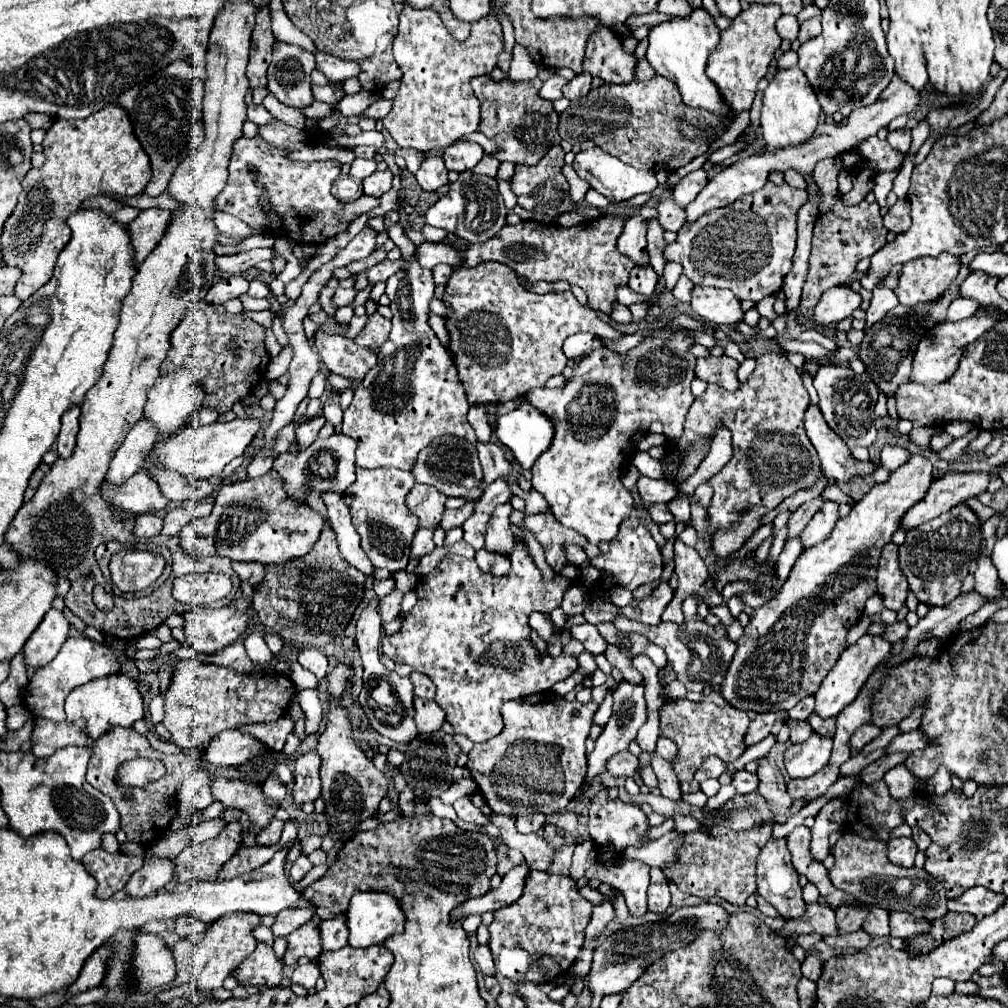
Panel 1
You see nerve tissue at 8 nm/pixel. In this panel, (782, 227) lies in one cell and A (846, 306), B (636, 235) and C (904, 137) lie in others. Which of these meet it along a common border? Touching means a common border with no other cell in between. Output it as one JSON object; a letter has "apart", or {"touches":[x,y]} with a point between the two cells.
{"A":"apart","B":"apart","C":"apart"}

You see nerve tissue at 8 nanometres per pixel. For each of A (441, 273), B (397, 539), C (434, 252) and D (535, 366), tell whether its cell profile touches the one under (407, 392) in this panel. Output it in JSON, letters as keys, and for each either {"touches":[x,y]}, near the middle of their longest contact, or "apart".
{"A":{"touches":[432,277]},"B":{"touches":[383,466]},"C":{"touches":[420,262]},"D":{"touches":[458,376]}}

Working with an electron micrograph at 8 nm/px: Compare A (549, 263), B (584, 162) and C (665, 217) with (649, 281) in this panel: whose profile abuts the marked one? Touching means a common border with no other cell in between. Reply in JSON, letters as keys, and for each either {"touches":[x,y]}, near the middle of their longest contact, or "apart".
{"A":{"touches":[629,275]},"B":"apart","C":"apart"}

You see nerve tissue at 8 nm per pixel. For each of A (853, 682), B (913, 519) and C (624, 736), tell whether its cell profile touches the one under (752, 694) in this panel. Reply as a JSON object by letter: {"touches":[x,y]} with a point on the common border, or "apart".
{"A":{"touches":[828,671]},"B":{"touches":[914,504]},"C":"apart"}

